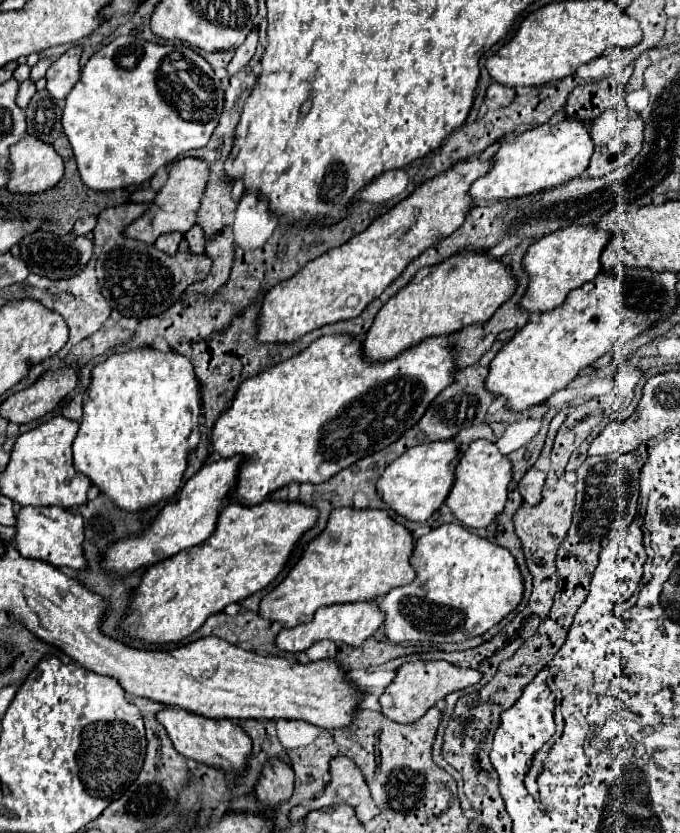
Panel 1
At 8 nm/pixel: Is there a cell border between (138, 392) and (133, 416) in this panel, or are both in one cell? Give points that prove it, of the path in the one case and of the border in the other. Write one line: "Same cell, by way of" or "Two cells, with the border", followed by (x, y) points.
Same cell, by way of (136, 404)

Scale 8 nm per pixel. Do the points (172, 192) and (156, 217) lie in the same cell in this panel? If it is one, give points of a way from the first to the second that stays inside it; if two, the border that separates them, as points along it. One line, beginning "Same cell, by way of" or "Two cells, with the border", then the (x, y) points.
Same cell, by way of (177, 215)

